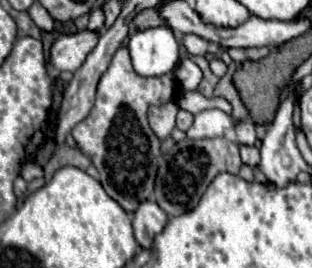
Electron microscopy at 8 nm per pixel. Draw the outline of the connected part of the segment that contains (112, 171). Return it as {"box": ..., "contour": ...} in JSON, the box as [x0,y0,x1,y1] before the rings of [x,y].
{"box":[72,47,176,215],"contour":[[[120,47],[98,83],[96,105],[88,119],[72,129],[72,137],[80,147],[78,151],[90,157],[98,169],[96,179],[128,215],[134,215],[140,203],[152,199],[158,161],[162,157],[162,141],[152,133],[146,111],[150,105],[164,105],[172,97],[176,97],[176,81],[172,75],[140,77],[132,69],[128,49]]]}

